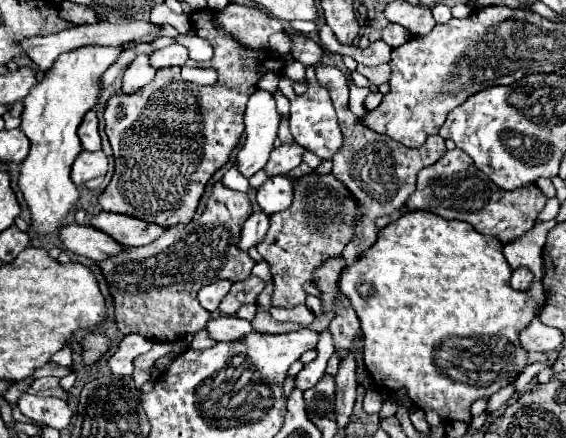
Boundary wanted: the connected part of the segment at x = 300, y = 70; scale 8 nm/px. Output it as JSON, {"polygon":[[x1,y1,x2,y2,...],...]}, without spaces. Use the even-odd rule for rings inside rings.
{"polygon":[[292,64,283,69,283,74,292,81,302,82,306,79,305,66,303,64]]}

